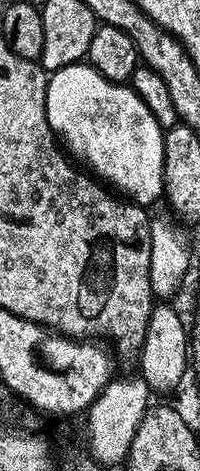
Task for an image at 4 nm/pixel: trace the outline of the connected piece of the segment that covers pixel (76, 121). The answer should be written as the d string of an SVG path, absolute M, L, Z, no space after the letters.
M85 61L67 65L49 75L47 121L64 146L74 156L86 159L106 184L114 183L109 185L122 196L142 205L162 198L165 131L132 86L112 83Z

